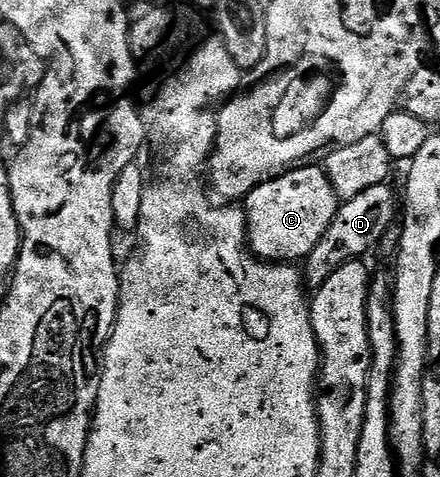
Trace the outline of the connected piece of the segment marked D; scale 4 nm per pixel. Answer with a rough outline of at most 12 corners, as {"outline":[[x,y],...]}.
{"outline":[[384,182],[342,201],[305,258],[305,284],[366,257],[397,224]]}

